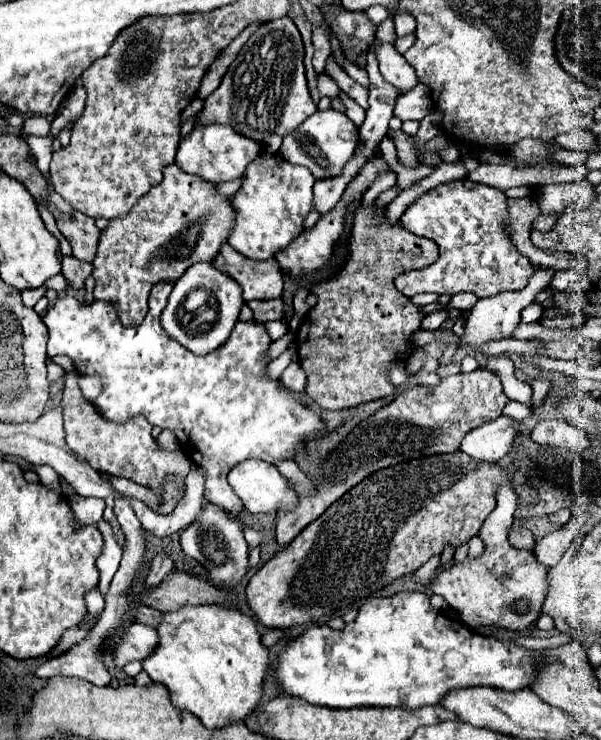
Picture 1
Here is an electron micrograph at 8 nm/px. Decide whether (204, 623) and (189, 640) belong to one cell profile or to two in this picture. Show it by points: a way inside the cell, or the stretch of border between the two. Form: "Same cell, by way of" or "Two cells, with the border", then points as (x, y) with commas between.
Same cell, by way of (196, 641)

